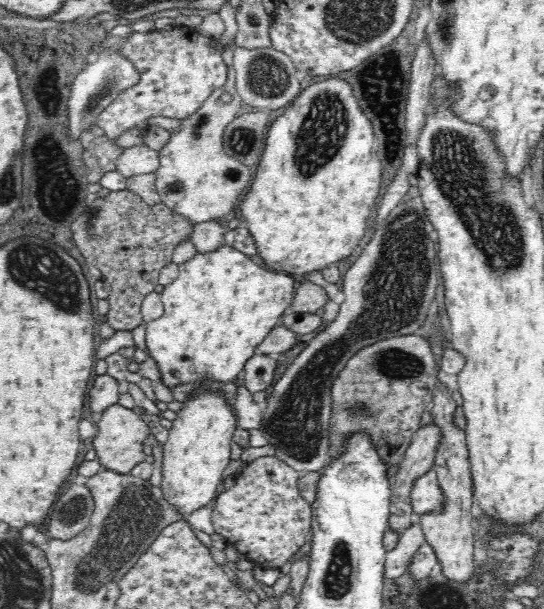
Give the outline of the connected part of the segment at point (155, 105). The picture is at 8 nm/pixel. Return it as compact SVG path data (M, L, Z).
M177 26L172 30L153 30L141 34L134 32L129 36L129 40L121 46L121 54L129 58L129 61L140 74L139 84L127 88L121 92L109 106L106 106L97 116L96 125L103 128L105 135L114 140L123 132L133 127L145 129L149 126L145 120L151 116L165 116L165 118L184 119L191 116L207 100L213 92L219 90L226 84L227 66L223 62L223 44L219 39L207 38L199 34L193 28L187 26Z

